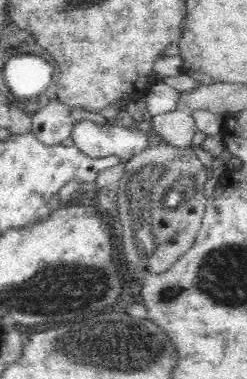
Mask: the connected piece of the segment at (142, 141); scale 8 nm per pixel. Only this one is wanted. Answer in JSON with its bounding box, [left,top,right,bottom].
[71,120,149,160]

